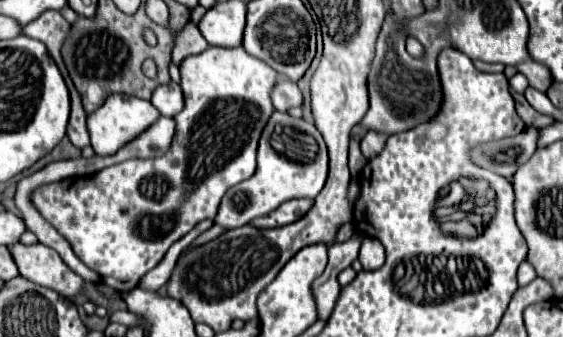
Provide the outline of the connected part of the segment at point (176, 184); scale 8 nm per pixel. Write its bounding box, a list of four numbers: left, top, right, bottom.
[34,46,278,292]

